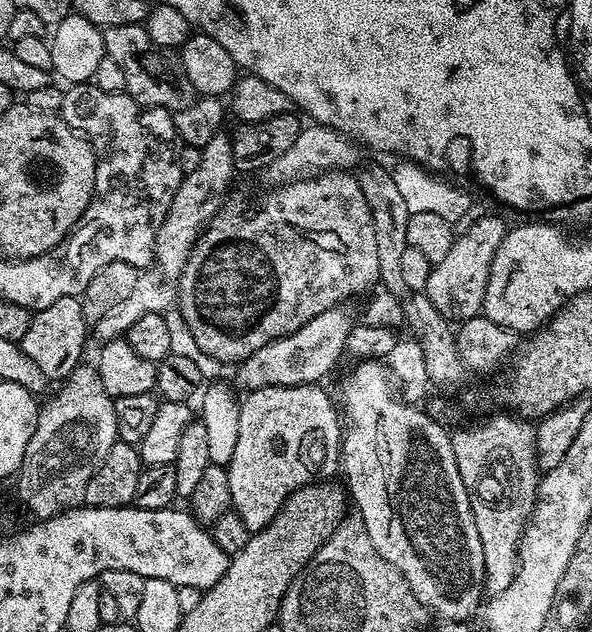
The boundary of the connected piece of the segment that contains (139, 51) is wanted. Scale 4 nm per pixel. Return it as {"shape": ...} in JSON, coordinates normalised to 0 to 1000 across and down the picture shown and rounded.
{"shape":[[[243,38],[228,41],[188,41],[174,49],[177,87],[194,98],[215,122],[211,144],[240,171],[280,171],[294,179],[323,168],[329,147],[316,117],[306,109],[304,93],[292,95],[284,81],[269,78],[248,54]]]}

